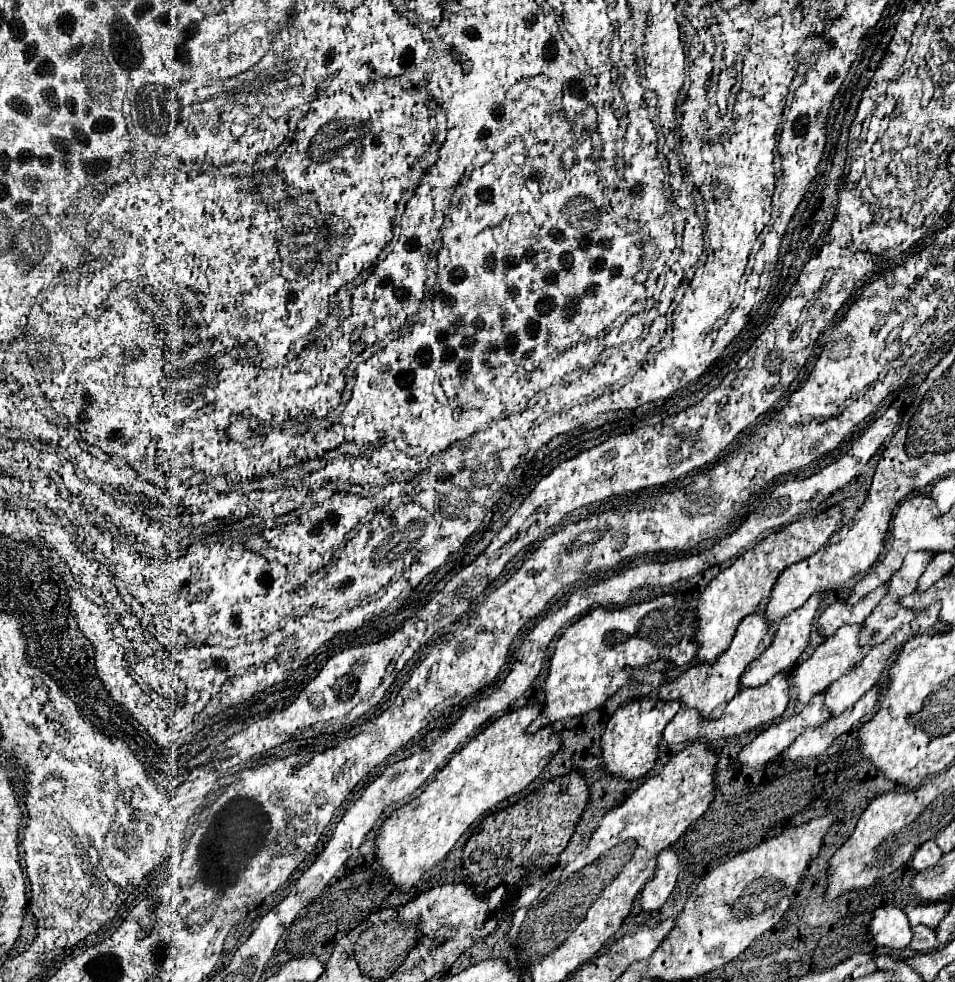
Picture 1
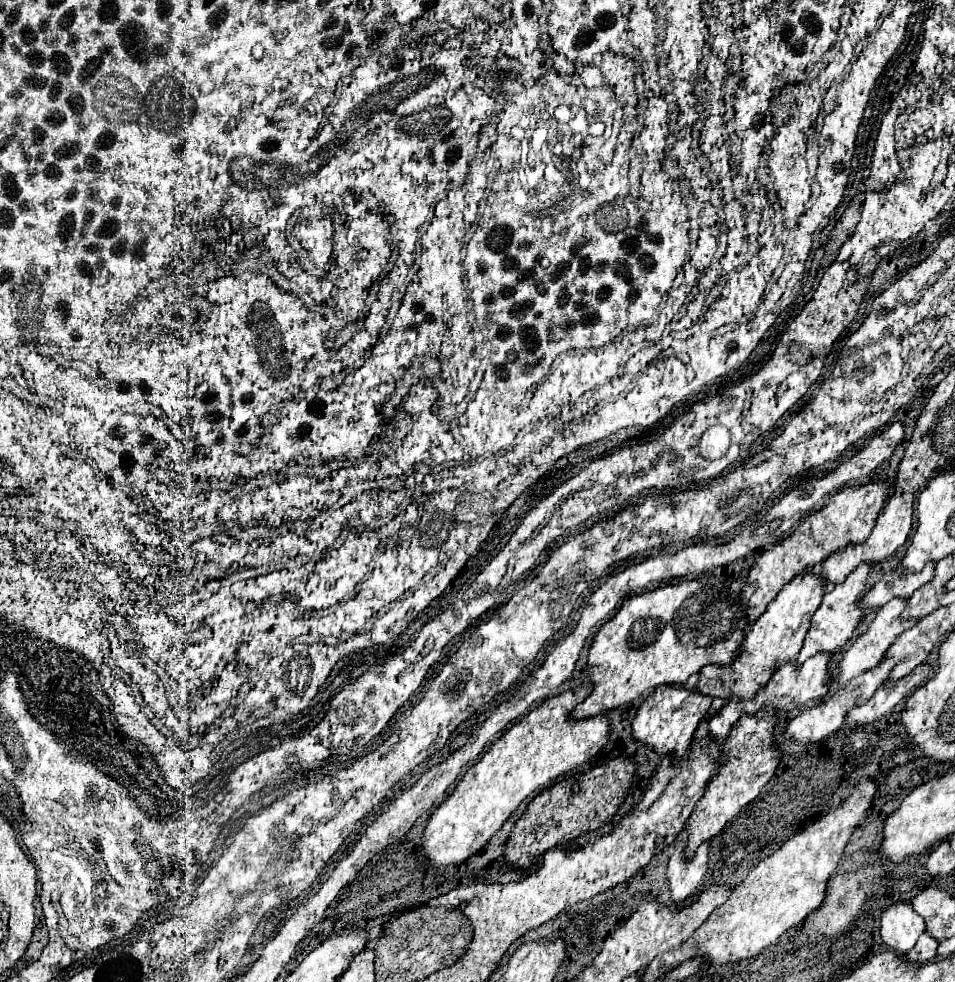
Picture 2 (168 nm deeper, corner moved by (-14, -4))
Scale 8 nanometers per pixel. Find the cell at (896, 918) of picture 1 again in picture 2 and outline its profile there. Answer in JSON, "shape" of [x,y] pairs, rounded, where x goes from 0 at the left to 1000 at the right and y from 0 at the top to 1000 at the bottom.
{"shape":[[[935,920],[933,924],[929,924],[923,932],[923,956],[929,964],[950,970],[954,968],[954,964],[958,962],[958,958],[962,956],[962,952],[969,948],[969,938],[964,932],[960,932],[954,924],[954,920]]]}

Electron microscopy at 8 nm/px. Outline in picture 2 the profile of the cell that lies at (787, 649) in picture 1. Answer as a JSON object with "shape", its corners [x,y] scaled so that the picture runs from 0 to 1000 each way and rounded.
{"shape":[[[902,573],[883,594],[876,594],[876,596],[866,600],[858,620],[853,622],[853,626],[849,630],[849,638],[845,643],[841,661],[837,663],[835,677],[839,677],[843,671],[847,671],[847,669],[851,669],[851,667],[855,667],[860,663],[876,663],[893,649],[895,641],[899,638],[899,634],[902,634],[902,630],[906,626],[906,620],[902,618],[902,610],[904,610],[904,606],[908,602],[908,590],[910,590],[912,577],[914,577],[914,573]]]}

